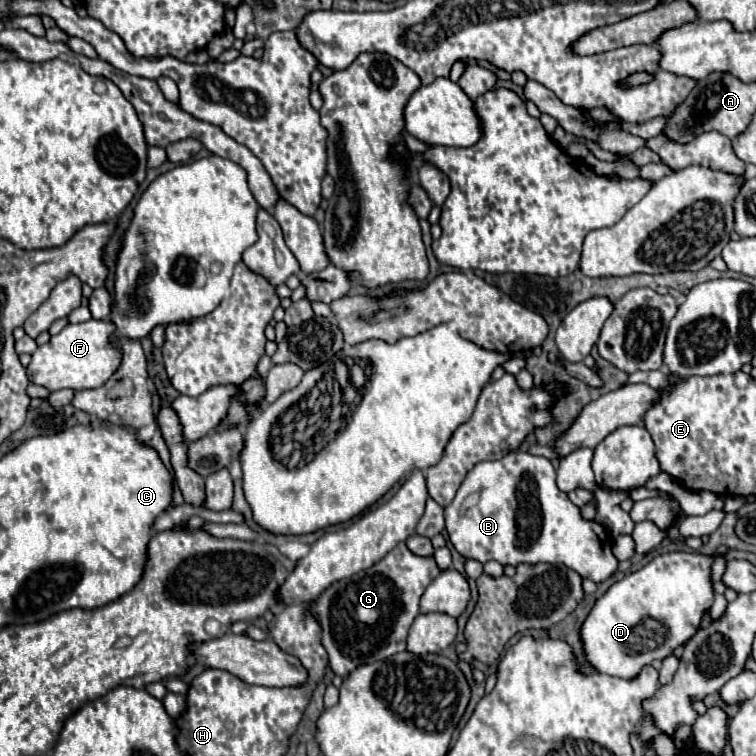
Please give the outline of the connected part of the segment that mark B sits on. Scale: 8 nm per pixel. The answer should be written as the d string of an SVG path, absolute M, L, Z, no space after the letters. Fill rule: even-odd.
M512 451L498 461L478 463L462 481L454 501L444 507L446 531L454 545L454 549L466 557L480 563L490 559L500 565L520 565L520 563L562 563L586 579L594 583L606 581L618 567L618 559L612 555L612 539L610 533L602 525L594 521L584 521L580 517L580 509L556 487L556 471L546 457L536 457L526 451ZM478 495L476 505L468 507L460 513L466 497Z

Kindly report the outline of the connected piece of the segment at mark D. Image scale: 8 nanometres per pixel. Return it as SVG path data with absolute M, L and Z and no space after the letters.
M716 549L712 555L672 551L666 555L654 557L640 571L634 571L634 573L626 575L622 581L616 581L594 603L592 611L588 613L588 617L580 629L586 657L594 665L594 669L600 673L606 673L606 675L630 679L646 663L652 663L654 659L670 657L680 645L684 645L688 639L692 639L696 635L696 631L700 629L704 613L708 613L714 605L712 563L714 563L716 555L720 555L720 549Z

